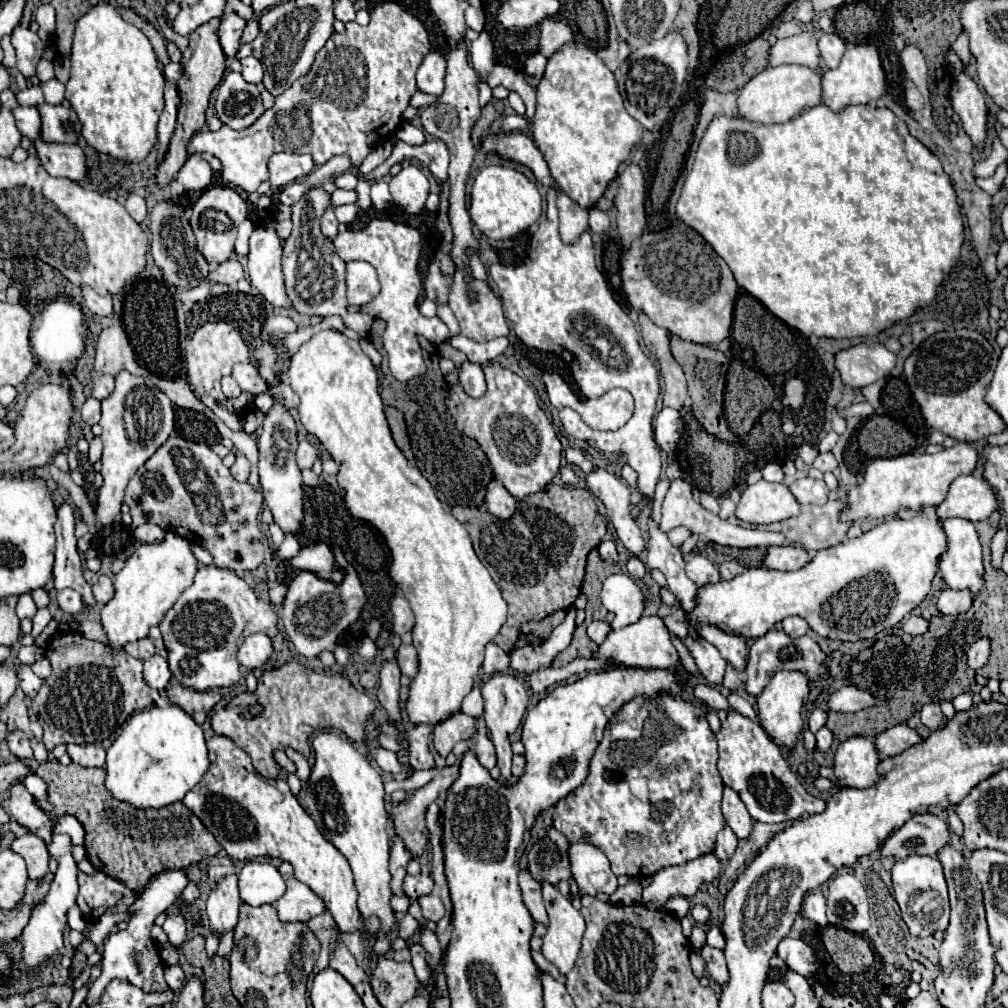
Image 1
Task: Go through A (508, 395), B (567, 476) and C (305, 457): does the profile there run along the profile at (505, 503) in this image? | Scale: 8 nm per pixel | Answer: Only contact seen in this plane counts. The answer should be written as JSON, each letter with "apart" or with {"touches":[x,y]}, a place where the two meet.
{"A":{"touches":[506,488]},"B":"apart","C":"apart"}

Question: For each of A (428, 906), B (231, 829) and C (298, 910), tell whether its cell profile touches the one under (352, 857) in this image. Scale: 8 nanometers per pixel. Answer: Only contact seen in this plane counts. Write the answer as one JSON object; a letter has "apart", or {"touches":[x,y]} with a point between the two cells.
{"A":"apart","B":{"touches":[346,861]},"C":"apart"}

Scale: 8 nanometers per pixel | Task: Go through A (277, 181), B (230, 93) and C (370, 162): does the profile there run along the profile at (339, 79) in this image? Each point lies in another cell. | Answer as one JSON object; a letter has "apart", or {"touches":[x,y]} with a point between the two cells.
{"A":{"touches":[288,152]},"B":{"touches":[245,127]},"C":{"touches":[372,151]}}

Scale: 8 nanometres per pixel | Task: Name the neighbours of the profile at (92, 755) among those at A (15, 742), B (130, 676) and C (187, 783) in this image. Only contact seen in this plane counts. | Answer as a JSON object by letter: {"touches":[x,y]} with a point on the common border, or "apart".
{"A":"apart","B":{"touches":[83,744]},"C":{"touches":[105,758]}}

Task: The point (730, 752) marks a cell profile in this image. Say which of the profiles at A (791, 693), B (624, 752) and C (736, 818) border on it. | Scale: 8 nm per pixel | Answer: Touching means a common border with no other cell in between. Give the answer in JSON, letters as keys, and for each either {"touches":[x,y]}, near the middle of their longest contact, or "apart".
{"A":{"touches":[768,736]},"B":{"touches":[717,759]},"C":{"touches":[740,799]}}

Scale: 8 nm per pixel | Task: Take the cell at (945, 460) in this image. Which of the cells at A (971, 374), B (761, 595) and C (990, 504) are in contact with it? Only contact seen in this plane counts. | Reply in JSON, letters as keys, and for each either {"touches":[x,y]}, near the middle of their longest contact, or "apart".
{"A":{"touches":[964,441]},"B":{"touches":[926,505]},"C":{"touches":[950,486]}}

